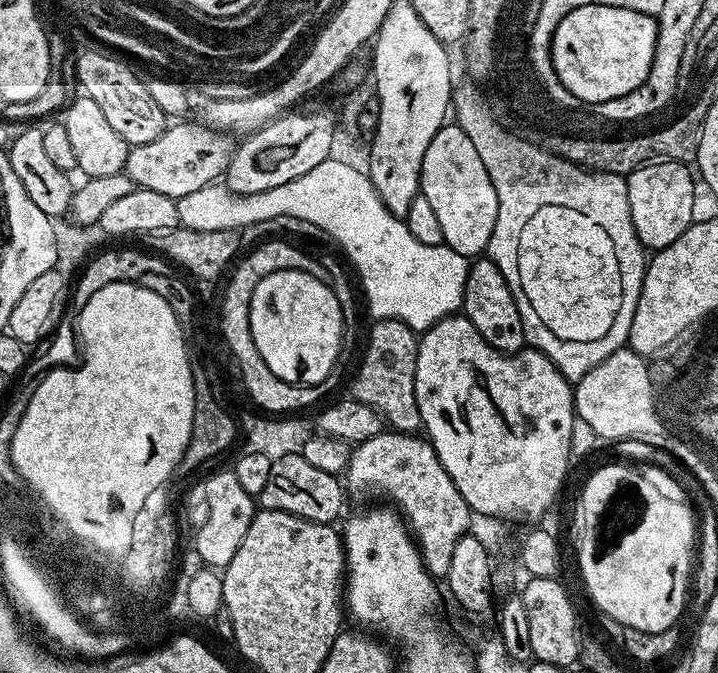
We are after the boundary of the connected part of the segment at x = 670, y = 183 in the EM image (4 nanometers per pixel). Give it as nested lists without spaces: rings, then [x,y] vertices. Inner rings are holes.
[[[657,160],[627,173],[630,218],[634,222],[636,237],[645,249],[659,250],[670,246],[674,238],[682,238],[685,230],[694,223],[697,215],[697,181],[694,179],[693,169],[688,169],[688,166],[678,160]]]

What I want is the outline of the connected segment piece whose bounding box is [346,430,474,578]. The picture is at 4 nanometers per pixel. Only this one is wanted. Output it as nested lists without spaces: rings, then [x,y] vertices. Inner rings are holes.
[[[391,430],[366,438],[366,442],[353,447],[346,469],[346,488],[356,496],[368,496],[376,491],[389,496],[408,525],[426,570],[433,578],[447,577],[454,546],[458,546],[460,538],[469,535],[468,523],[474,520],[474,513],[466,498],[458,494],[454,478],[446,474],[446,466],[442,466],[431,440],[420,434]]]

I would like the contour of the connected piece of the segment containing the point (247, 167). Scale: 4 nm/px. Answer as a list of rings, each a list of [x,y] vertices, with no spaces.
[[[304,112],[301,116],[283,114],[270,123],[262,125],[256,132],[245,135],[235,145],[232,161],[228,163],[226,183],[230,191],[242,194],[258,194],[262,190],[274,190],[274,186],[282,186],[282,182],[290,182],[294,178],[302,178],[309,170],[314,170],[318,162],[329,159],[331,140],[335,138],[337,117],[328,112]]]

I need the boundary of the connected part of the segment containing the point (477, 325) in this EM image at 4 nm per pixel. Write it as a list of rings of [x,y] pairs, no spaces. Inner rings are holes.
[[[476,258],[469,263],[462,315],[490,346],[494,346],[494,350],[511,354],[525,348],[524,323],[522,314],[518,314],[518,302],[514,302],[514,294],[506,278],[502,278],[502,270],[498,270],[498,266],[490,258]]]

